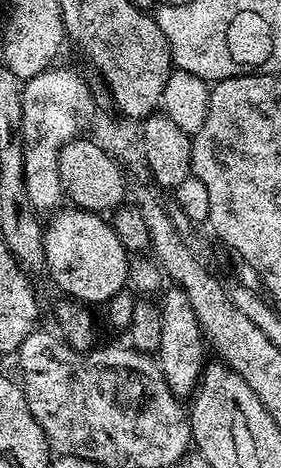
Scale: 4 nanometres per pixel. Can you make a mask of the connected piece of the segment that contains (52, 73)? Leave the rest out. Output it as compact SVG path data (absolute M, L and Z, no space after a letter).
M50 67L26 80L22 101L20 138L25 145L26 193L30 204L37 211L53 211L62 204L59 151L68 141L75 141L86 132L85 121L91 120L95 112L93 89L85 86L79 74L57 68Z

